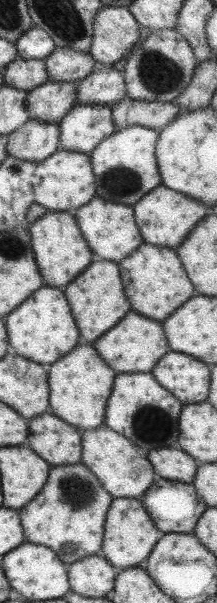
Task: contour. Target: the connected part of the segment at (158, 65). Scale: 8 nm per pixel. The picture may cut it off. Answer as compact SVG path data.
M159 29L156 34L151 34L134 45L129 52L121 75L124 79L125 97L134 100L173 102L189 84L198 63L188 42L174 29Z

